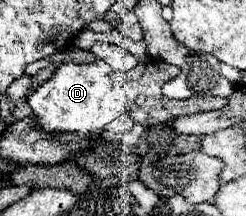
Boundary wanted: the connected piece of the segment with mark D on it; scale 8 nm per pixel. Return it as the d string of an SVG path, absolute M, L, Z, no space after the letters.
M95 59L91 63L65 63L57 67L55 75L47 83L43 83L27 99L27 103L37 115L41 127L49 133L77 131L81 135L87 135L87 133L97 135L103 131L105 125L109 125L113 119L117 119L129 109L123 87L117 85L111 75L113 75L113 69L101 59Z

